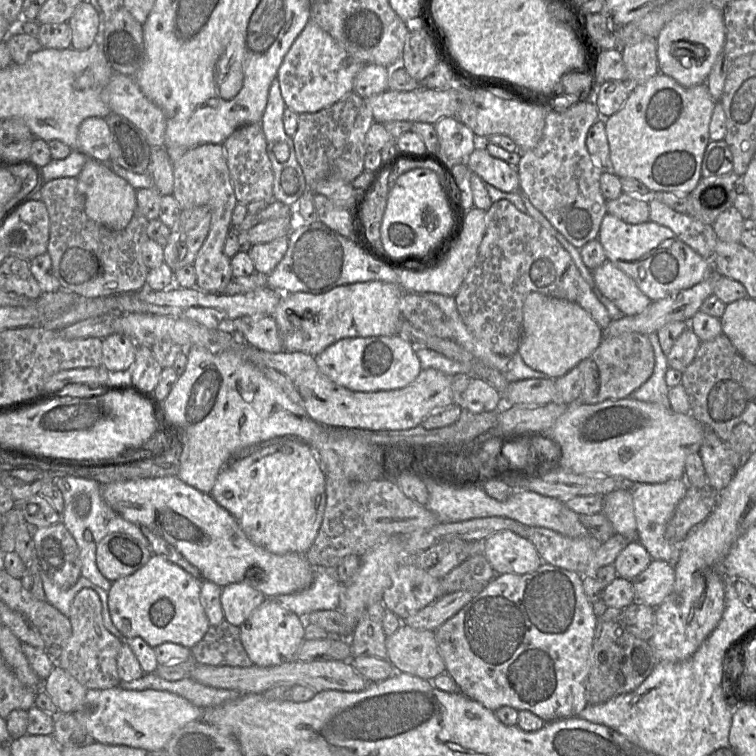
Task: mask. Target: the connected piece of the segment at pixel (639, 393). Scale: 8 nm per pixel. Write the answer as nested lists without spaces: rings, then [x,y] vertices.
[[[650,333],[647,336],[655,357],[653,373],[644,384],[631,394],[630,397],[639,401],[655,403],[662,405],[665,408],[670,408],[668,399],[670,388],[665,381],[665,374],[669,368],[667,358],[660,346],[657,334]]]

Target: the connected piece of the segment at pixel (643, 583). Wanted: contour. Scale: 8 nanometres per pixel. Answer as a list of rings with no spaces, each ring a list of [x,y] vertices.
[[[652,559],[631,581],[636,600],[655,608],[673,591],[675,568],[666,561]]]

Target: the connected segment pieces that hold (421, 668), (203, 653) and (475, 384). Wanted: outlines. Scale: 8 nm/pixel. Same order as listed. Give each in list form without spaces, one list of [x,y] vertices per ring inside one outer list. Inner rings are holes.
[[[402,624],[394,634],[387,636],[386,648],[387,659],[395,672],[404,672],[429,681],[446,672],[445,664],[438,652],[435,631],[414,629]]]
[[[225,619],[215,626],[209,626],[204,637],[191,648],[191,657],[197,663],[211,666],[250,667],[253,665],[240,637],[240,626],[234,626]]]
[[[471,378],[459,399],[463,410],[472,413],[493,411],[497,408],[501,393],[489,383],[479,378]]]

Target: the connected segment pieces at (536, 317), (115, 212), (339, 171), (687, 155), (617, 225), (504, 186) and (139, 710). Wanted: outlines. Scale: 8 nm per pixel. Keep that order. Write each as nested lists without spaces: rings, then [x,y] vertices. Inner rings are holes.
[[[530,293],[523,304],[523,335],[518,353],[532,369],[556,379],[565,375],[579,362],[589,357],[604,338],[603,330],[590,314],[577,303]]]
[[[87,158],[77,176],[77,190],[84,198],[87,216],[111,230],[123,230],[135,213],[136,190],[125,179],[115,174],[107,163]]]
[[[354,91],[318,112],[298,115],[298,126],[292,140],[307,189],[324,179],[343,179],[352,183],[365,170],[365,135],[373,122],[367,101]]]
[[[661,72],[631,87],[624,105],[605,122],[611,171],[620,178],[639,180],[650,192],[689,194],[702,177],[701,164],[705,149],[710,142],[709,123],[715,102],[706,84],[683,87]]]
[[[606,213],[598,233],[607,260],[625,272],[653,302],[673,296],[707,278],[713,272],[711,260],[704,259],[682,242],[671,229],[653,221],[629,224]]]
[[[478,139],[476,148],[466,159],[466,165],[484,182],[501,191],[518,191],[520,181],[516,167],[491,156],[485,149],[487,143],[487,139]]]
[[[88,689],[82,704],[72,713],[96,742],[126,745],[146,751],[164,749],[173,734],[192,721],[202,719],[203,709],[187,699],[160,690]]]

